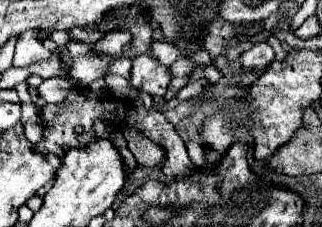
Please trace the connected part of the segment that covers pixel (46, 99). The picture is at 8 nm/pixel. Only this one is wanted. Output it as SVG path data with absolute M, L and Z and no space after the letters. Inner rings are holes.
M62 77L46 79L36 89L30 89L32 103L36 107L42 107L46 103L62 103L64 97L68 95L68 87L70 87L68 79L62 79Z

